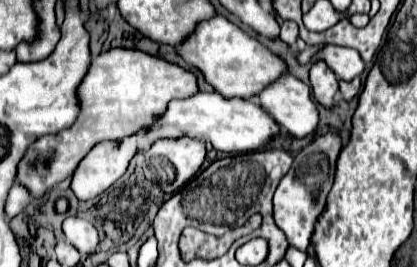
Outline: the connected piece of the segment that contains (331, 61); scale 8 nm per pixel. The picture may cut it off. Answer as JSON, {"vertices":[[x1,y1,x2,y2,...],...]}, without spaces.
{"vertices":[[325,46,315,58,315,60,325,60,327,66,337,74,341,80,353,80,355,76,361,76,365,72,365,62,359,56,357,50,353,48,343,48,343,46]]}

